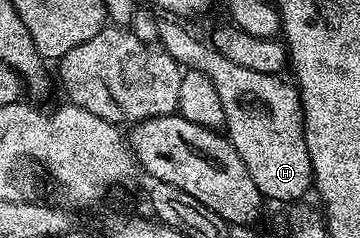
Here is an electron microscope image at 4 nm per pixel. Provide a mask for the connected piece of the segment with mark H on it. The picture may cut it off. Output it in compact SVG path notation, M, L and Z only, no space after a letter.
M172 16L158 19L157 36L160 46L182 68L202 72L211 78L218 98L221 99L225 133L250 171L250 178L254 180L261 197L285 204L301 201L305 197L303 195L313 187L313 168L310 166L310 154L306 146L304 107L299 89L291 81L286 82L281 75L256 72L232 62L207 41L204 43L198 40L181 24L179 19Z

